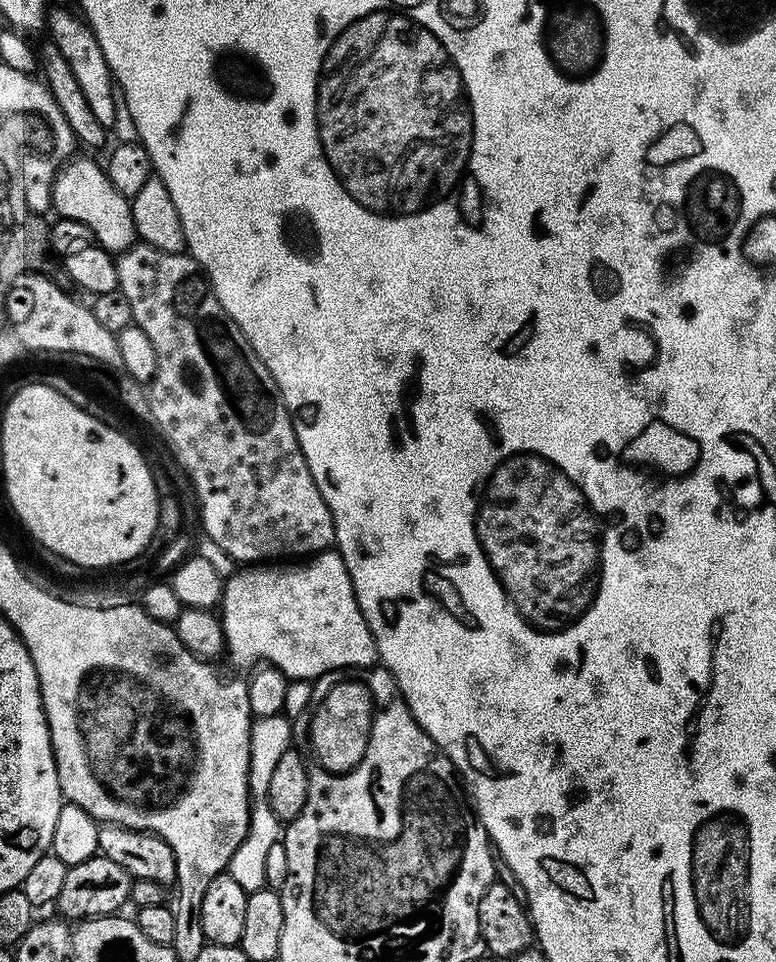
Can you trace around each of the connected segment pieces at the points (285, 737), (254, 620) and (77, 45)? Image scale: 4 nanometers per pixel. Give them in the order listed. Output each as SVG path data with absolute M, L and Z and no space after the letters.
M281 714L279 716L259 717L252 726L252 733L250 734L250 766L248 767L248 794L252 806L252 813L250 814L246 838L242 842L242 846L238 846L238 850L234 850L234 858L230 858L226 869L230 874L230 878L234 878L234 882L238 882L238 886L242 886L242 890L246 890L248 893L257 892L258 889L265 887L266 857L269 853L270 846L279 841L282 836L280 820L274 818L274 810L270 810L268 791L270 790L270 777L275 769L276 763L282 759L282 754L286 754L288 748L293 747L292 724L293 721L289 717Z
M329 550L327 552L318 552L314 556L310 556L304 559L301 559L299 562L272 562L267 566L244 566L241 572L236 572L232 577L227 577L224 580L224 594L222 597L222 609L224 608L224 612L222 611L222 623L224 625L224 643L226 645L227 655L230 657L232 655L232 660L236 664L252 664L251 666L259 665L263 662L265 665L271 666L273 668L280 669L281 672L284 673L285 676L293 679L293 680L310 680L315 681L318 676L325 676L328 672L339 673L341 670L367 670L366 668L370 667L373 663L374 665L377 663L378 657L376 655L376 643L374 642L374 638L372 637L372 631L370 630L370 626L366 622L366 618L362 614L362 610L358 606L358 598L354 594L354 586L350 582L350 574L346 570L346 562L340 557L339 551Z
M53 7L46 17L46 32L49 32L50 43L62 50L62 58L70 65L74 78L78 81L86 103L94 113L94 118L102 122L107 129L113 127L116 120L116 104L118 108L118 89L112 79L112 71L102 54L102 46L98 46L98 38L94 38L91 28L75 11L67 12L64 8Z

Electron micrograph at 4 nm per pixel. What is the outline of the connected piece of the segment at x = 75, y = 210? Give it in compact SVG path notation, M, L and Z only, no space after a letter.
M73 155L57 170L52 180L51 207L57 217L84 223L94 234L96 244L110 253L126 252L137 243L131 199L120 193L105 169L88 156Z

